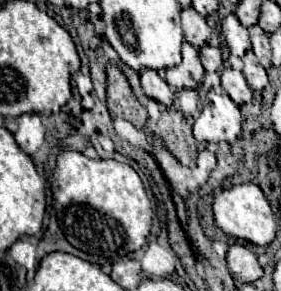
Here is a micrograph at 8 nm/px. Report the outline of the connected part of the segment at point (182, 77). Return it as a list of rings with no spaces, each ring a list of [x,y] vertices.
[[[183,41],[183,61],[175,67],[165,69],[165,81],[177,89],[197,89],[205,69],[199,61],[199,53],[193,45]]]

